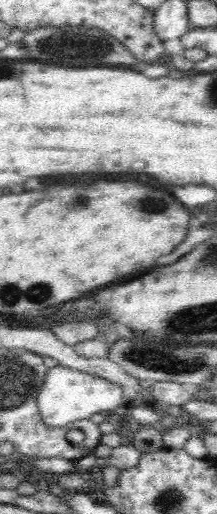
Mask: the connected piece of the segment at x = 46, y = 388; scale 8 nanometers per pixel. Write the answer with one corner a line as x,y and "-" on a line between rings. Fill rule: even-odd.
58,365
45,373
36,401
42,423
48,429
63,429
73,423
89,420
95,414
103,415
103,412
115,410
115,407
122,404
122,387
105,378

